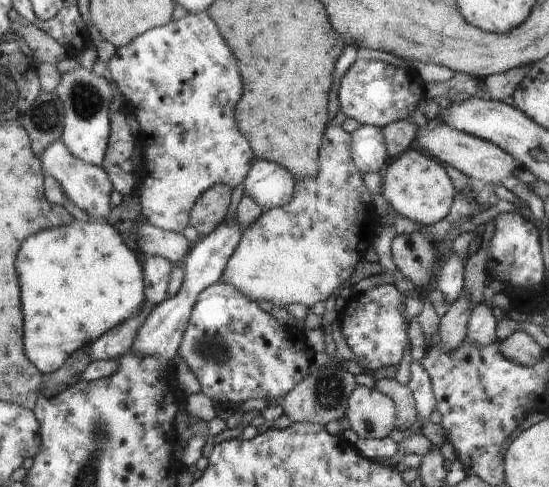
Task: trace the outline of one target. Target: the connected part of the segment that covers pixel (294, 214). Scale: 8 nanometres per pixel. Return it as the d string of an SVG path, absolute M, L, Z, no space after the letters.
M336 115L334 121L330 121L330 125L326 127L326 133L324 133L324 139L322 139L322 147L320 147L318 175L316 175L316 177L306 177L306 179L295 181L294 195L287 205L266 210L263 215L258 217L258 221L254 221L246 231L243 231L239 245L236 247L232 257L230 257L226 271L224 271L226 280L223 281L236 286L241 293L249 296L251 301L270 301L272 305L282 307L284 310L288 305L295 303L302 304L310 309L314 307L316 303L326 302L328 298L334 294L334 289L340 287L340 285L344 285L344 283L348 281L358 262L361 261L366 251L373 246L373 239L377 235L376 221L379 220L380 214L377 214L375 211L375 205L373 204L373 199L370 197L370 193L368 193L368 189L366 189L363 175L360 173L358 167L354 165L352 157L350 157L351 135L342 129L342 121L344 121L344 119L347 118Z

